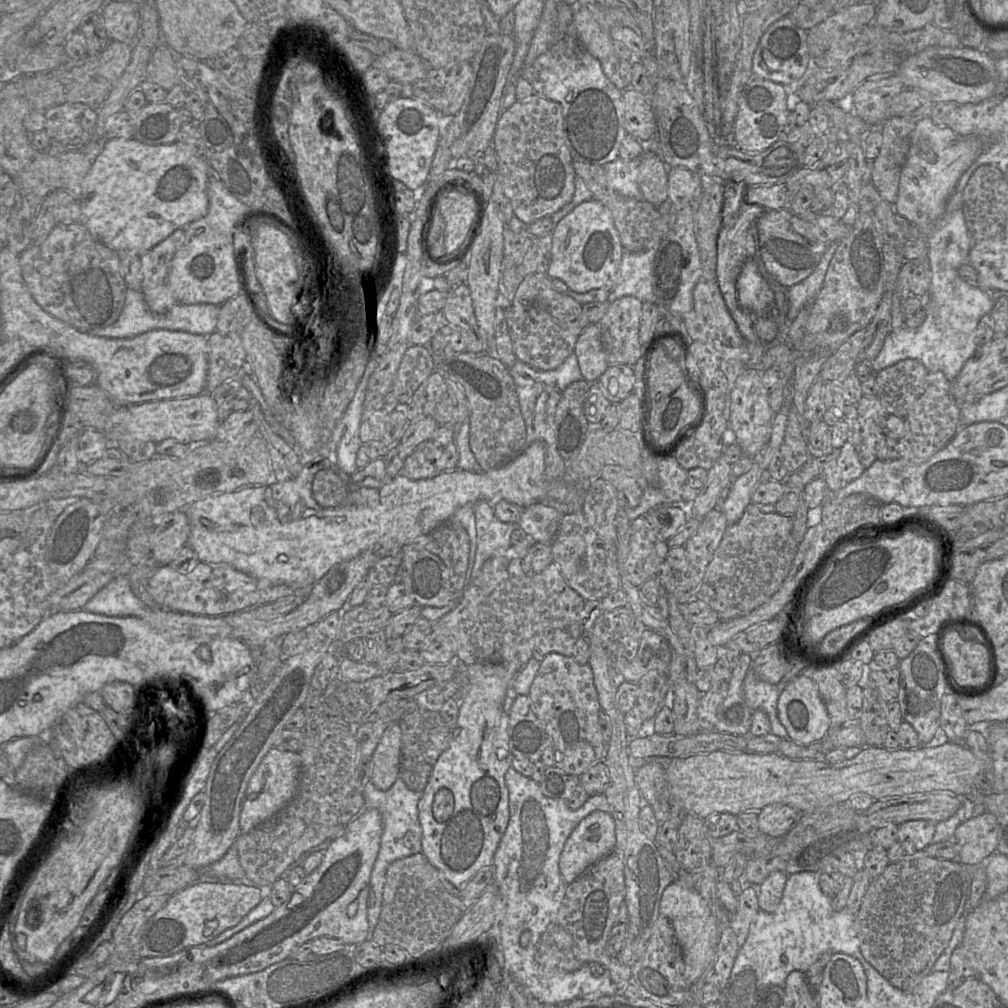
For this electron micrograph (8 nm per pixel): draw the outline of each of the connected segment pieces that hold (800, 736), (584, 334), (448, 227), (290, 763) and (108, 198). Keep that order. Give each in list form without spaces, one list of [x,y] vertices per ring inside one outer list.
[[[803,674],[798,675],[781,691],[777,712],[789,739],[801,745],[822,741],[831,731],[830,717],[816,683]]]
[[[597,324],[588,325],[579,335],[574,353],[583,379],[593,383],[599,380],[609,366]]]
[[[450,191],[441,197],[438,209],[444,220],[445,254],[452,256],[460,251],[472,229],[476,208],[470,197]]]
[[[274,747],[265,755],[246,789],[240,814],[242,833],[247,833],[271,820],[294,798],[299,784],[300,767],[301,756],[298,752]]]
[[[134,138],[108,140],[91,165],[81,185],[81,224],[101,243],[117,252],[140,256],[166,239],[178,228],[204,217],[209,209],[208,166],[204,158],[193,154],[184,142],[148,145]]]

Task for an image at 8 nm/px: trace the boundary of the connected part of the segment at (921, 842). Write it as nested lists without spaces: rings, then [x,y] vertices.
[[[928,820],[907,821],[898,826],[898,841],[905,854],[913,855],[932,843],[935,824]]]

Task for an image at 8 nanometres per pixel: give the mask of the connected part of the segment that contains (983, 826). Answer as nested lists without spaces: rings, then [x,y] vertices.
[[[985,812],[962,822],[955,830],[953,840],[959,846],[959,863],[984,866],[998,846],[996,817]]]

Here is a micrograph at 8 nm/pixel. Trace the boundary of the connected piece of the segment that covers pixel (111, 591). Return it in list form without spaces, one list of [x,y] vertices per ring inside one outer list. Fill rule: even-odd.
[[[118,576],[101,588],[82,609],[106,616],[144,618],[147,607],[133,592],[128,576]]]

